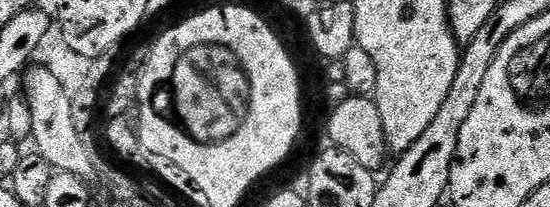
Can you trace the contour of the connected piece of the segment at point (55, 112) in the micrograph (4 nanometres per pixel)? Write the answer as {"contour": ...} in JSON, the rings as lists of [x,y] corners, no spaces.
{"contour":[[[29,65],[22,75],[24,86],[28,89],[26,101],[32,117],[31,141],[36,141],[35,153],[42,155],[52,165],[53,171],[70,172],[85,180],[91,179],[92,154],[84,147],[85,139],[74,128],[74,116],[70,112],[72,94],[64,91],[62,83],[56,79],[52,70],[44,66]]]}

